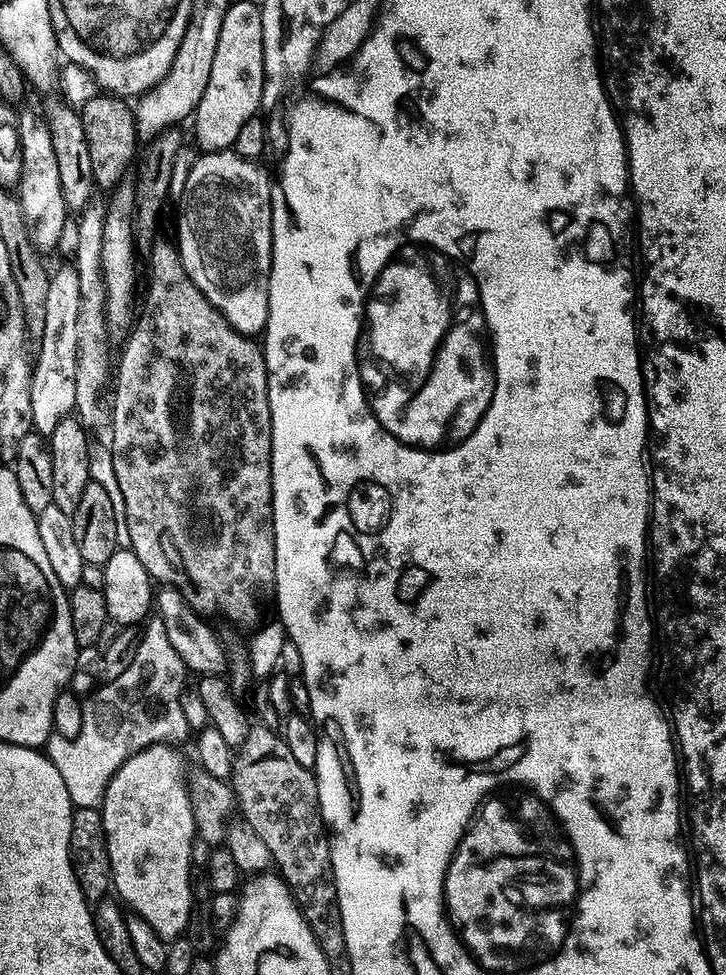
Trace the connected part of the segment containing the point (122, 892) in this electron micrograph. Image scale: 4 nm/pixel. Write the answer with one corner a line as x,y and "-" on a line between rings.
157,742
151,744
149,748
143,748
142,751
135,752
129,760
122,762
122,766
117,770
108,784
108,789
104,795
104,803
100,808
100,817
104,823
104,837
106,838
106,846
108,847
110,862
112,863
112,882
114,892
117,892
115,895
129,909
132,907
131,911
135,915
141,916
166,942
183,937
185,935
184,927
187,926
188,919
192,916
192,840
195,841
197,839
196,822
194,820
194,810
192,809
190,776
189,773
184,773
184,760
180,757
180,752
176,748
179,747
173,746
168,742

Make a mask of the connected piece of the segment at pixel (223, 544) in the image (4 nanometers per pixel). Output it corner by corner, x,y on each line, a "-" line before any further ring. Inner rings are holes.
157,239
152,248
146,253
148,259
148,294
144,298
144,305
140,308
140,317
136,320
136,325
132,328
132,333
128,336
128,341
124,344
124,349
120,352
120,361
118,359
114,364
114,386
116,382
116,393
110,399
111,407
111,425
112,440
110,439
110,447
112,450
112,461
114,462
114,474
118,478
118,490
122,494
122,502
126,502
126,526
130,526
130,545
136,546
141,540
140,546
135,549
138,561
142,562
149,576
153,581
165,582
178,588
189,602
189,606
196,612
201,614
209,614
208,612
221,612
228,620
237,620
238,623
244,624
247,620
252,620
256,616
256,587
273,579
276,575
276,551
274,550
274,518
272,517
272,419
270,418
270,402
268,401
268,371
266,370
266,362
264,361
263,347
253,337
244,336
238,330
234,330
230,326
230,322
226,322
226,318
212,303
205,298
202,290
198,290
198,286
194,286
194,282
190,278
190,274
186,274
186,266
182,266
182,258
180,257
180,249
175,243

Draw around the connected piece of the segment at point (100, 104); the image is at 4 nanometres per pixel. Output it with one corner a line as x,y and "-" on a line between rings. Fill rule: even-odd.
97,94
79,108
82,130
86,130
86,146
90,146
90,170
97,189
115,189
120,179
133,167
138,156
136,113
127,99
111,94

